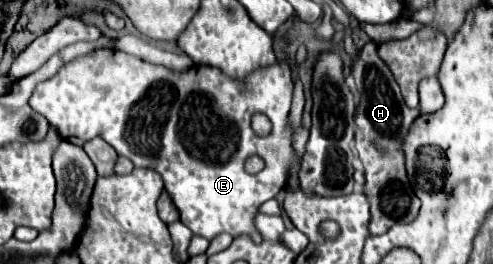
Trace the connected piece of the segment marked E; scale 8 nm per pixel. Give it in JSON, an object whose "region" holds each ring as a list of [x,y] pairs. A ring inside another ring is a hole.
{"region":[[[116,62],[116,64],[66,64],[54,78],[36,86],[30,98],[30,106],[46,116],[50,126],[60,130],[58,134],[82,146],[94,136],[104,138],[120,156],[134,162],[136,168],[156,170],[180,212],[180,220],[206,240],[228,232],[234,238],[250,234],[258,244],[262,238],[254,230],[254,214],[262,202],[274,198],[288,182],[288,176],[296,164],[294,134],[290,126],[292,108],[292,72],[288,64],[274,64],[260,70],[260,82],[242,84],[224,76],[214,66],[192,66],[184,72],[162,68],[150,62]],[[254,112],[264,112],[272,122],[268,136],[256,136],[250,118]],[[258,154],[266,166],[258,174],[248,174],[244,162],[248,156]]]}

